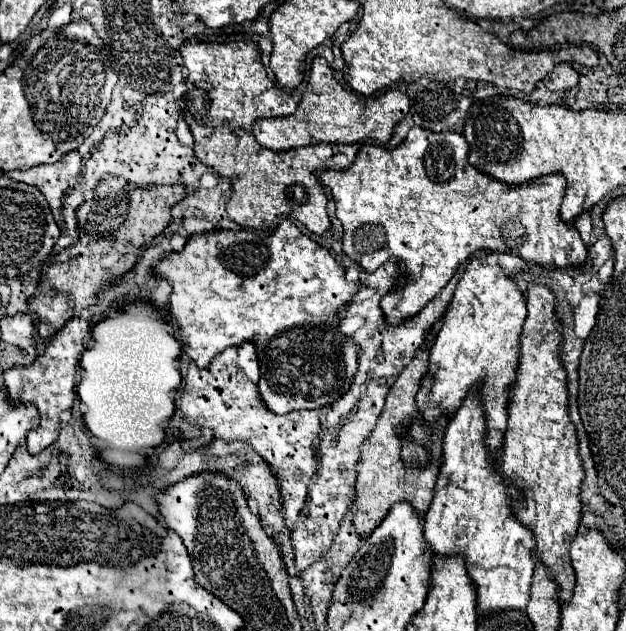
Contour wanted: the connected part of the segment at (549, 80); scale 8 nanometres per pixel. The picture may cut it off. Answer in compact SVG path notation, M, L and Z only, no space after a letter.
M560 64L558 68L554 68L554 72L550 76L546 76L544 86L550 92L566 92L572 90L578 84L578 74L570 64Z

